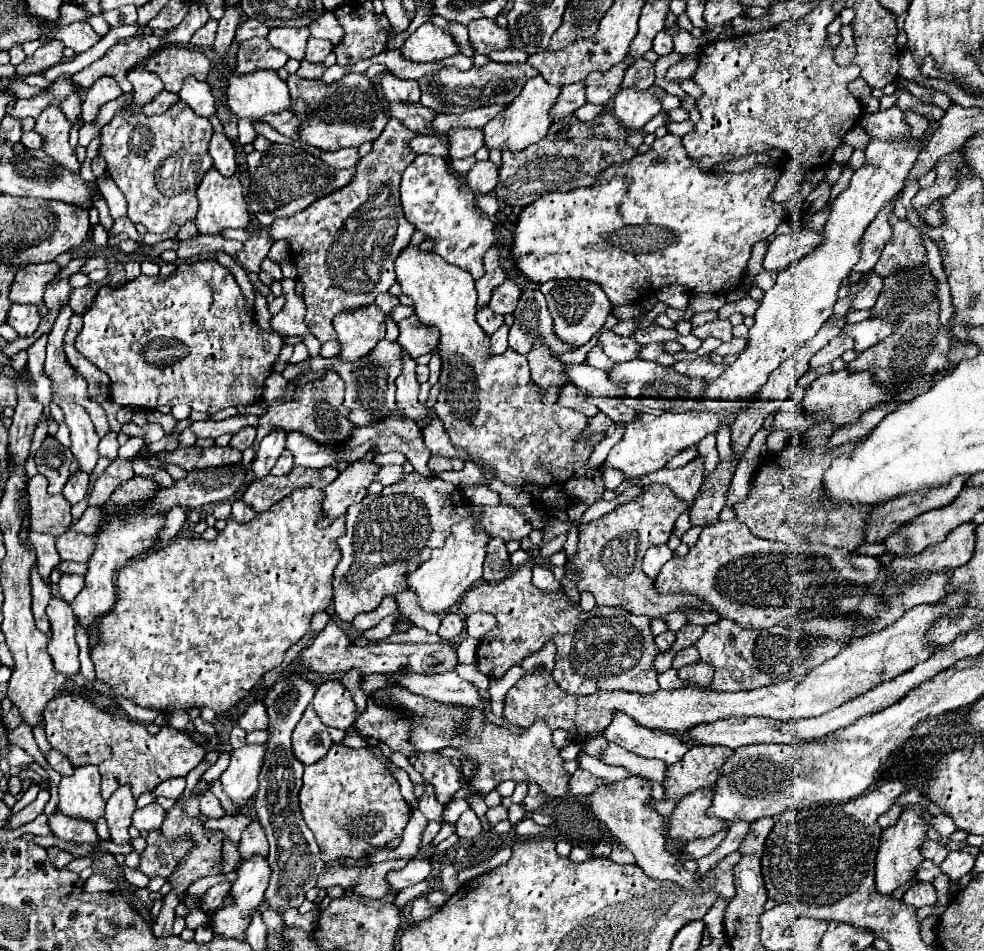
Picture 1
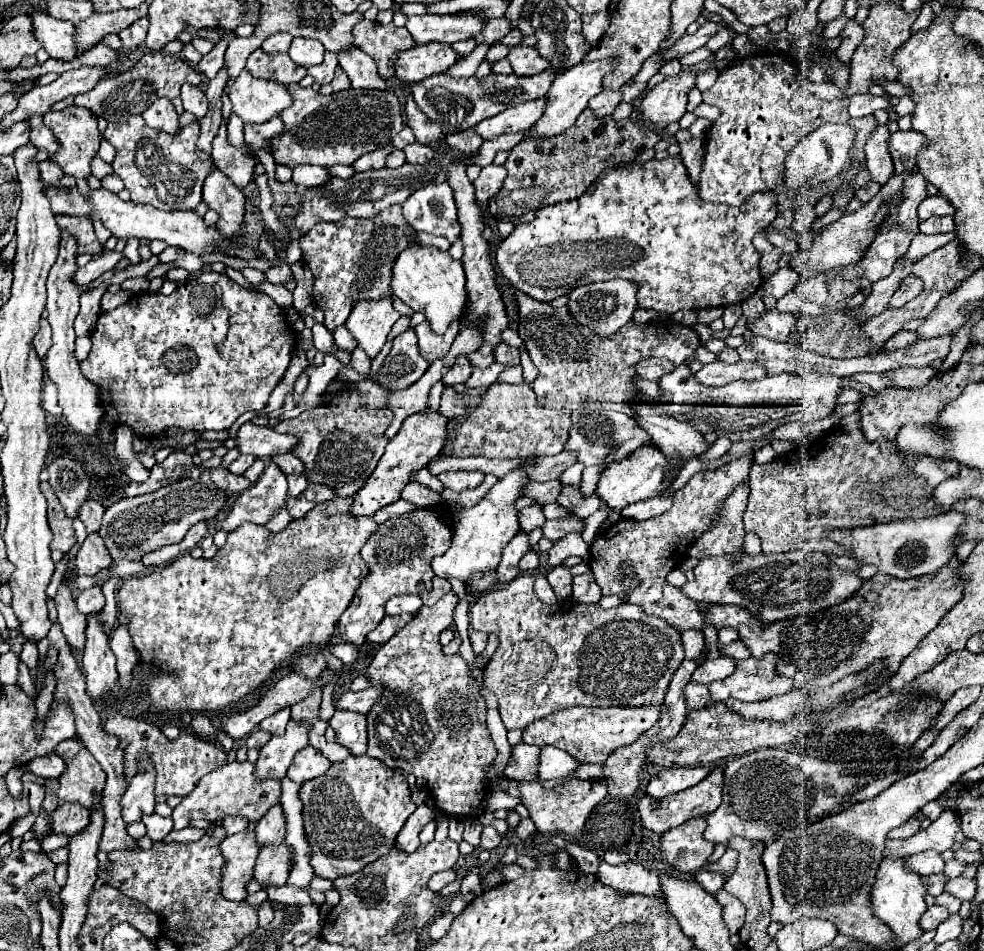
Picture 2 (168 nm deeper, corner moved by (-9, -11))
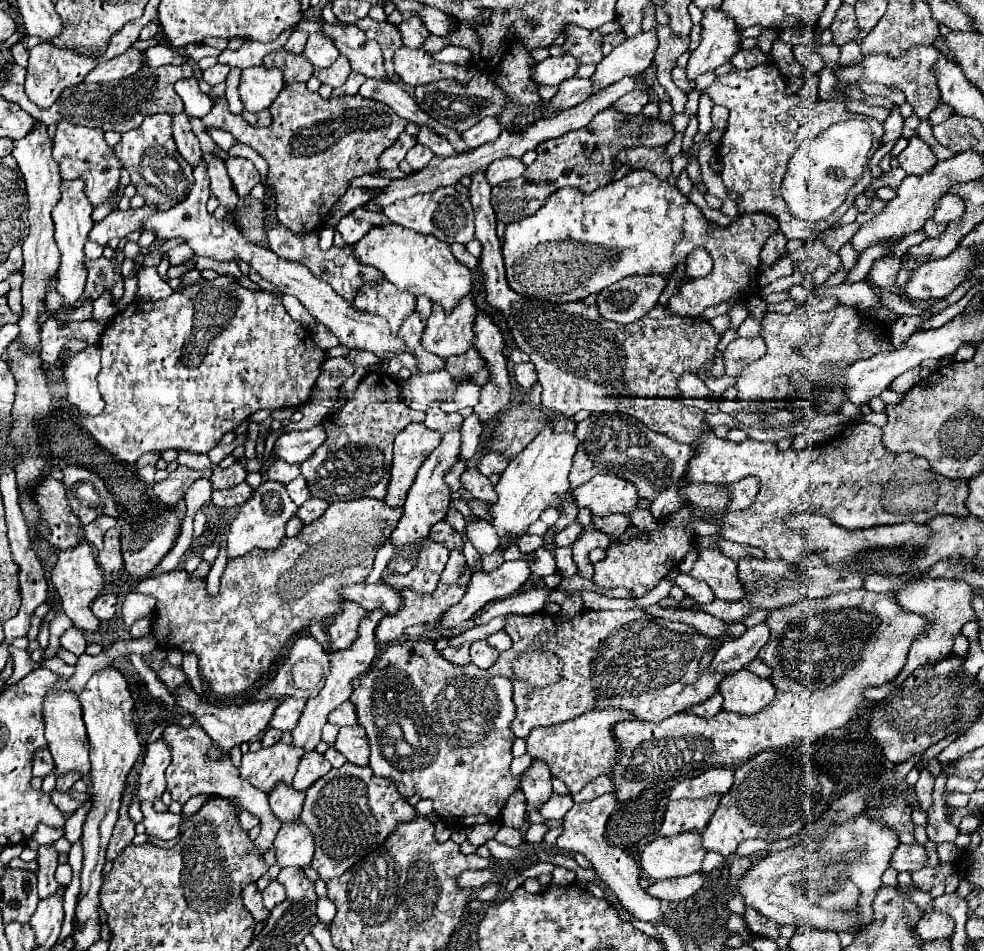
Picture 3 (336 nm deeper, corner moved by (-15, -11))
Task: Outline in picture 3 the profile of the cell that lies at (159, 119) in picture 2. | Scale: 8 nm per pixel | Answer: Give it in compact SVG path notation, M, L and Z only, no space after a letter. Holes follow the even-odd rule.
M179 113L179 115L173 115L173 139L177 143L177 149L181 153L181 157L191 165L195 167L201 159L201 149L199 149L199 139L195 137L195 133L191 131L191 125L189 125L189 117L185 113Z

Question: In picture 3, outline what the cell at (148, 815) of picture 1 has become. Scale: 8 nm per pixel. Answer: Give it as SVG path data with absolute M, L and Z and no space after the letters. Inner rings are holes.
M141 801L141 811L143 811L143 825L149 835L157 835L165 841L175 839L179 835L181 815L173 815L169 811L159 813L153 809L151 801Z

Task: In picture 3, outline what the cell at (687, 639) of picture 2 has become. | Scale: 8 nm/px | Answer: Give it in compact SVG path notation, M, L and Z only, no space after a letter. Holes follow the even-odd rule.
M659 604L650 605L647 607L633 607L634 609L640 609L651 615L652 617L659 617L664 619L673 619L673 621L683 621L683 623L689 623L693 625L695 629L699 629L699 633L705 633L709 637L721 637L722 635L728 635L731 639L736 639L743 635L743 631L747 629L745 625L741 627L739 623L723 623L721 619L705 613L705 611L697 611L697 609L673 609L667 607L661 607Z

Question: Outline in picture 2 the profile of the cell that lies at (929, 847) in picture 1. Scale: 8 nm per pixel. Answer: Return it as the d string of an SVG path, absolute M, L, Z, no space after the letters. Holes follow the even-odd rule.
M923 851L923 853L911 855L911 857L907 857L905 865L919 875L943 873L943 869L945 869L945 861L941 859L941 855L937 851Z

